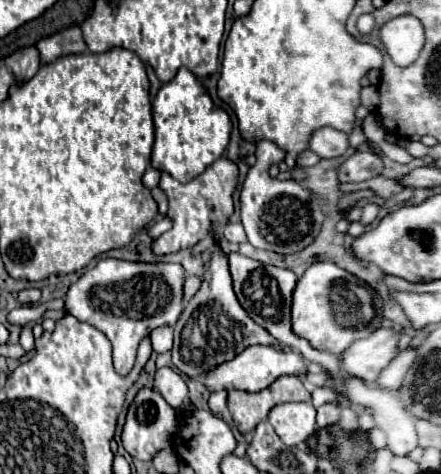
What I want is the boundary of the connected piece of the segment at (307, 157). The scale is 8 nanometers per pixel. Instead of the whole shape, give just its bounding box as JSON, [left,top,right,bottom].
[297,149,319,167]

